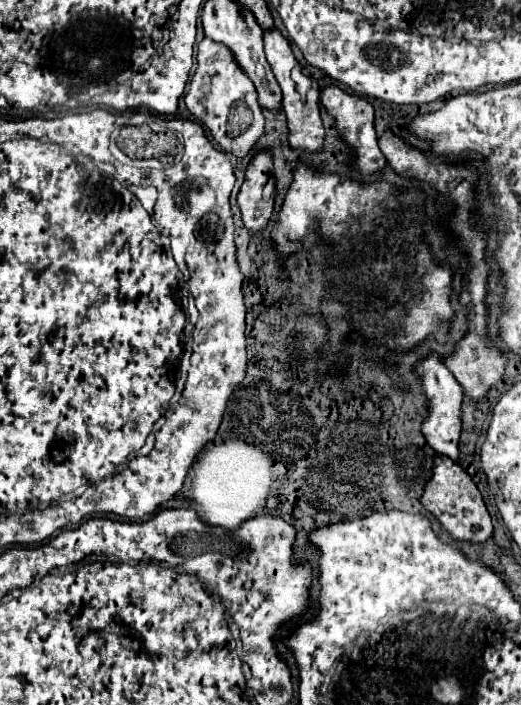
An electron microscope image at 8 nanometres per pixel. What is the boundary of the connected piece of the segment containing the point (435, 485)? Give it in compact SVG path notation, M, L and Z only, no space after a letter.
M436 455L432 477L426 481L420 503L428 509L440 525L450 533L454 541L468 541L468 543L486 543L492 537L492 521L490 513L484 505L480 491L476 489L472 477L462 469L460 463L452 461L450 457Z

